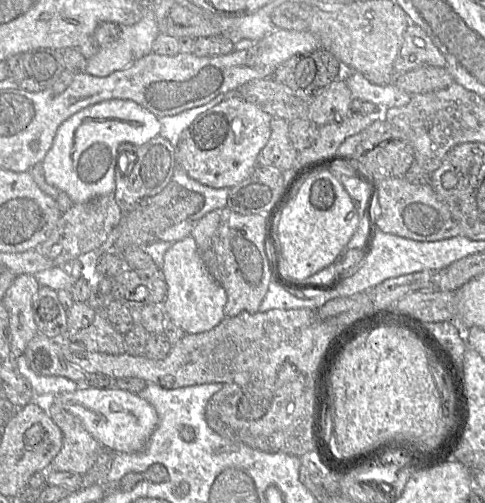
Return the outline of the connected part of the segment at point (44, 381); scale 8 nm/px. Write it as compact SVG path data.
M23 354L16 359L16 371L31 386L35 397L55 397L60 393L70 393L80 386L66 377L45 376L34 372Z

